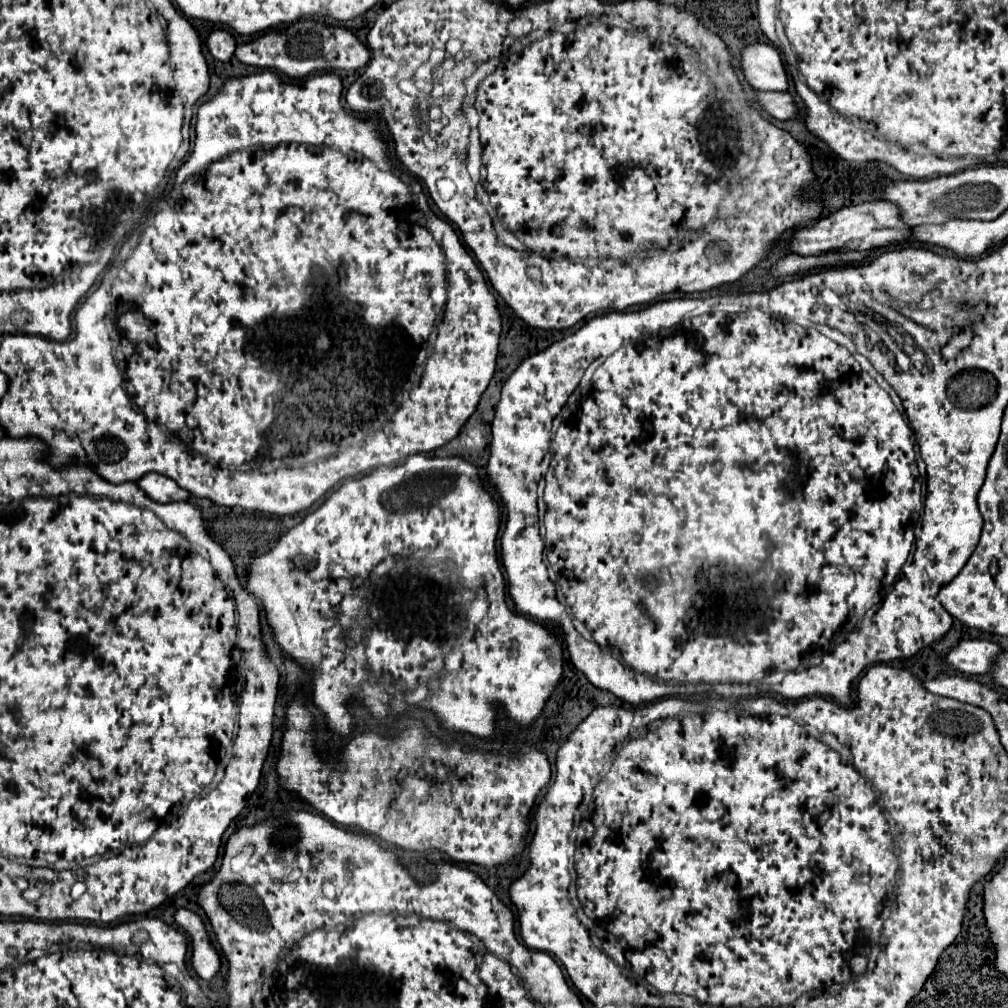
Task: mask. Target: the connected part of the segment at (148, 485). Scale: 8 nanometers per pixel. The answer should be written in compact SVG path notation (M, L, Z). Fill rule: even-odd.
M150 472L148 476L140 478L136 484L138 484L138 488L140 488L148 498L152 498L154 502L160 502L160 504L186 502L186 500L190 498L188 492L176 488L176 482L174 482L174 480L168 480L166 476L158 476L156 472Z

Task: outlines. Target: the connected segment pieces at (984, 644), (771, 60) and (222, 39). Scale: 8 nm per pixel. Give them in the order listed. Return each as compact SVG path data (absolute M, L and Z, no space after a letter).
M962 640L952 646L942 660L964 674L986 674L992 668L992 660L1002 648L988 640Z
M748 44L742 50L740 68L748 84L756 90L784 92L788 90L788 76L780 52L772 44Z
M214 30L208 36L206 46L208 46L208 52L220 62L228 62L234 56L234 50L236 50L236 42L234 42L232 34L226 32L226 30Z

